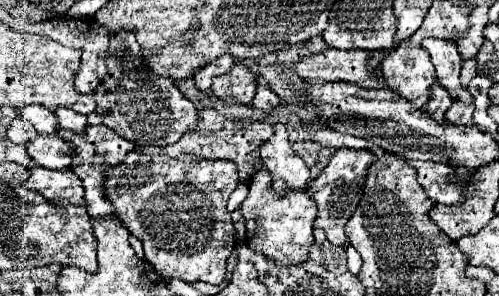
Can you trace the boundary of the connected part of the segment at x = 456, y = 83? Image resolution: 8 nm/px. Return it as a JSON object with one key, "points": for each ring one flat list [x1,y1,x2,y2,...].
{"points":[[426,38,422,46,432,56,432,64,436,68,438,80,442,86,448,88,452,98,462,100,462,102,472,102,472,96,468,94,468,90,462,90,460,80,458,80,462,60,456,52,456,44,450,40,442,40,442,38]]}

